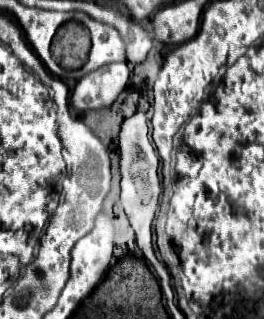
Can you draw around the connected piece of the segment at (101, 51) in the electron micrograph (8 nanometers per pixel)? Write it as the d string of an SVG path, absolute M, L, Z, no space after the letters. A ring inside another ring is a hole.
M83 16L83 24L91 32L91 42L93 42L85 74L93 72L93 70L97 70L101 66L125 60L123 40L121 40L119 32L115 32L115 28L99 24L97 20L91 20L89 16Z

